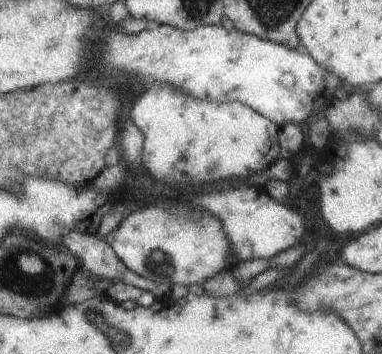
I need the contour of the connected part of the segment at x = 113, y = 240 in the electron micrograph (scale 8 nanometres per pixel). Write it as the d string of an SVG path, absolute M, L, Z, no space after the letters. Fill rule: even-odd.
M177 201L136 207L104 240L131 271L156 284L201 285L233 267L232 243L220 217Z

